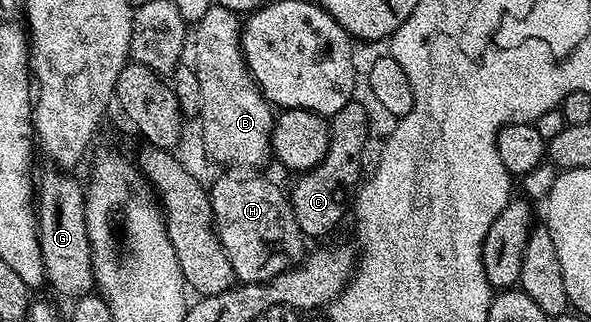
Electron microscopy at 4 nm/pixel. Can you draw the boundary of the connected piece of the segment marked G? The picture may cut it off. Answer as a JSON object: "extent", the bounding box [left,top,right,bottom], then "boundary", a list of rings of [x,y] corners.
{"extent":[36,168,95,300],"boundary":[[[49,168],[36,182],[36,211],[40,254],[46,269],[45,281],[60,295],[77,300],[95,287],[91,246],[87,234],[85,189],[69,173]]]}

